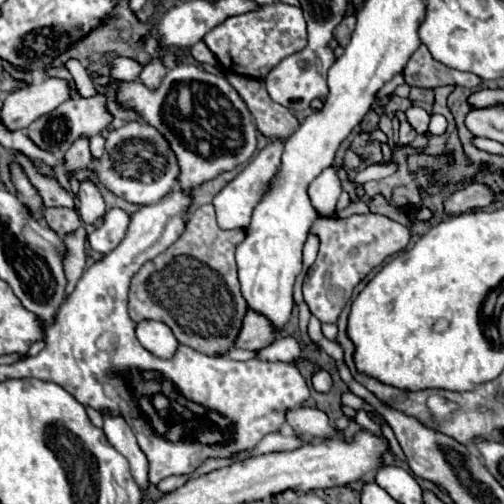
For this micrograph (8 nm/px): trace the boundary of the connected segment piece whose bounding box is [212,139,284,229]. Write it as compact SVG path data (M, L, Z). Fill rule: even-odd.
M268 139L266 147L246 165L246 169L236 177L232 179L212 201L214 209L216 209L216 219L218 219L218 225L222 229L244 229L250 225L250 217L252 217L252 211L254 207L258 205L258 201L262 199L262 195L268 191L268 183L270 179L274 177L274 173L278 171L280 167L280 157L282 157L282 147L284 147L284 141L282 139Z

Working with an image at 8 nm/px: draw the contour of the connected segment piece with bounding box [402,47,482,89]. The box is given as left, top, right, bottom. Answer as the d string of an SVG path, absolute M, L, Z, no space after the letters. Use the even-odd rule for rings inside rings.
M418 47L418 51L410 57L402 73L406 85L420 87L420 89L436 89L444 85L478 87L482 83L480 77L476 77L474 73L462 73L434 61L426 47Z

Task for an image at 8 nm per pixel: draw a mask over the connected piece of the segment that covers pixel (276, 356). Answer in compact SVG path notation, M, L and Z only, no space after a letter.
M280 336L270 347L258 351L258 359L266 361L292 361L300 355L300 343L290 336Z

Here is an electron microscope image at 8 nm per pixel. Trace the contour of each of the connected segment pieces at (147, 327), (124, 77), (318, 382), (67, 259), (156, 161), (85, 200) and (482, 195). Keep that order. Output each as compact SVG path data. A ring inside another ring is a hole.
M140 321L136 327L136 337L144 349L160 359L174 357L178 341L172 337L172 331L160 321Z
M118 57L112 61L112 75L120 81L134 81L140 75L140 63L128 57Z
M317 367L313 372L312 376L312 384L316 391L321 393L329 392L332 386L332 378L328 372L322 369L321 367Z
M84 227L76 229L76 233L66 233L62 237L66 253L64 253L64 275L68 277L66 295L70 295L84 273L86 263L86 231Z
M130 121L120 129L108 131L104 155L100 159L92 159L88 171L92 171L116 197L134 205L150 205L158 203L176 185L180 167L176 165L176 153L172 153L168 141L160 137L158 129L152 129L152 125L144 121Z
M84 181L80 185L80 207L78 207L80 219L86 225L98 225L98 223L102 223L104 213L106 213L106 203L104 203L102 195L90 181Z
M472 183L462 191L456 191L450 199L446 199L446 213L448 215L460 215L466 211L474 211L480 207L486 207L494 201L496 193L492 193L482 183Z

